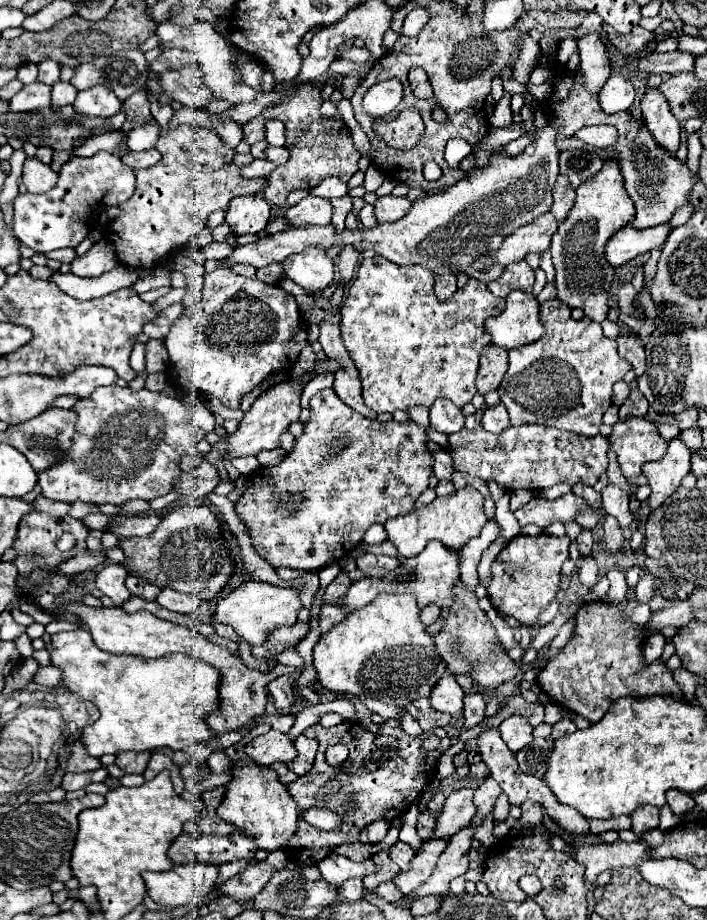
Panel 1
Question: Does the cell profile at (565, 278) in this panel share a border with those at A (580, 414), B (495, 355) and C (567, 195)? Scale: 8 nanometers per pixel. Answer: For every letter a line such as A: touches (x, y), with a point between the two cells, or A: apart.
A: touches (601, 327)
B: apart
C: touches (571, 207)

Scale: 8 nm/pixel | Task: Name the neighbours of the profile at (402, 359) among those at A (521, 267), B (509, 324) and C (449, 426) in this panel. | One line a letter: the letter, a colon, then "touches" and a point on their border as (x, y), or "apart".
A: touches (493, 293)
B: touches (489, 317)
C: touches (446, 399)

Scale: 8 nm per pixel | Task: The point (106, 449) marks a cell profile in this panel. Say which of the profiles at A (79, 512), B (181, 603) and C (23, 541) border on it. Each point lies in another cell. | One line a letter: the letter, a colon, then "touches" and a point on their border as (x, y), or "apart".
A: touches (83, 502)
B: apart
C: touches (55, 499)

